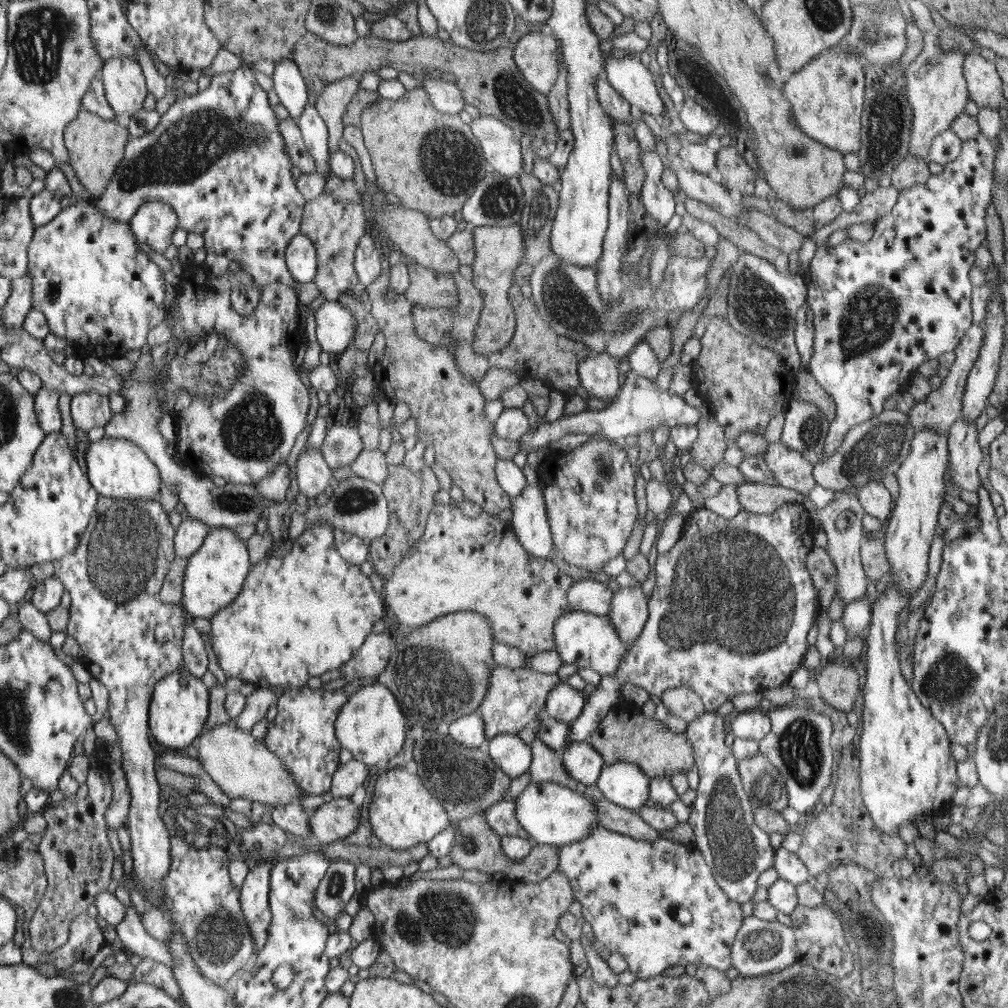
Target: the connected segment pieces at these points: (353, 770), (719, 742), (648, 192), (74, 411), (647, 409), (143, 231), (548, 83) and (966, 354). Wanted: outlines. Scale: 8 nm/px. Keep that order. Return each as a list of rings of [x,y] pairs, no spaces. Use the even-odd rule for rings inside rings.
[[[355,759],[343,763],[341,769],[334,774],[331,797],[352,797],[354,790],[364,785],[372,771],[366,764]]]
[[[706,711],[691,720],[685,729],[694,751],[694,763],[700,774],[697,798],[692,802],[688,822],[693,828],[697,849],[705,857],[717,878],[718,886],[731,899],[748,902],[754,896],[756,880],[764,870],[772,870],[774,850],[768,834],[752,820],[752,810],[746,792],[740,784],[738,762],[732,750],[724,744],[724,718],[717,712]]]
[[[656,151],[639,154],[645,179],[641,188],[640,196],[648,216],[658,224],[666,226],[667,222],[674,216],[674,192],[664,186],[661,176],[665,170],[662,159]]]
[[[96,392],[76,394],[70,404],[73,424],[88,432],[96,426],[105,427],[112,418],[110,398]]]
[[[633,370],[622,381],[622,386],[616,398],[605,410],[583,411],[574,416],[561,417],[554,422],[548,422],[545,418],[537,426],[529,428],[525,437],[520,437],[519,450],[529,452],[538,450],[541,446],[551,444],[555,440],[564,438],[566,434],[602,434],[615,440],[624,439],[626,436],[638,436],[648,431],[657,434],[664,432],[678,424],[696,425],[701,419],[701,414],[696,408],[686,404],[682,396],[672,393],[670,390],[662,390],[654,380],[640,376]]]
[[[152,200],[140,206],[128,223],[139,242],[149,244],[161,255],[170,246],[172,232],[179,226],[177,213],[170,203]]]
[[[532,32],[520,37],[513,49],[514,61],[530,86],[548,94],[554,80],[560,76],[556,68],[554,40],[532,36]]]
[[[979,324],[976,327],[972,326],[966,332],[966,336],[960,340],[960,343],[954,350],[956,355],[954,363],[950,366],[947,376],[942,379],[940,387],[932,389],[932,392],[928,394],[928,398],[923,402],[916,403],[909,412],[908,418],[915,430],[933,428],[939,434],[945,434],[945,432],[949,432],[949,428],[955,423],[955,420],[962,415],[962,399],[964,399],[967,378],[969,372],[974,368],[975,362],[978,360],[982,343],[984,343],[984,336],[986,336],[984,327],[982,327],[982,324]]]

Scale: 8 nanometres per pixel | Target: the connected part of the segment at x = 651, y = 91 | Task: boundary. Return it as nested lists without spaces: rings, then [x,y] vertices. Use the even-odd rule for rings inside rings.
[[[617,53],[614,58],[608,58],[608,60],[606,60],[604,75],[606,80],[612,85],[612,88],[617,90],[620,96],[624,98],[624,100],[627,100],[636,111],[646,112],[654,117],[661,116],[664,112],[664,105],[660,95],[658,95],[652,74],[641,62],[632,60],[632,58],[629,58],[626,54]]]

